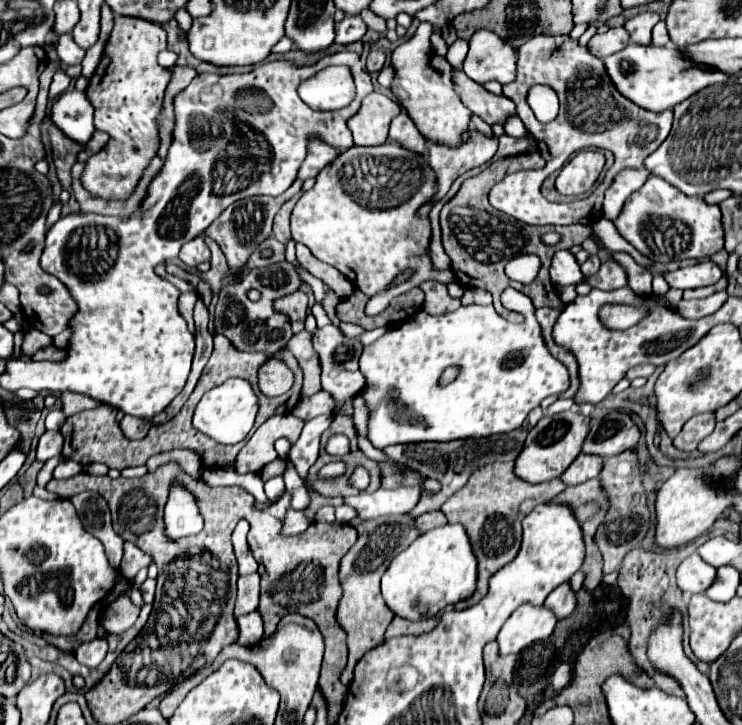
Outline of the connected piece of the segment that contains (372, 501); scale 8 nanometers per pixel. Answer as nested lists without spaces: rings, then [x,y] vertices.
[[[379,488],[373,494],[365,492],[361,496],[343,498],[343,504],[355,508],[363,520],[393,516],[393,514],[407,514],[417,502],[419,502],[419,488],[395,488],[395,490]]]

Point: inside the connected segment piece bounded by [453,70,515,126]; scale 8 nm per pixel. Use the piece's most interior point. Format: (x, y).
(493, 109)

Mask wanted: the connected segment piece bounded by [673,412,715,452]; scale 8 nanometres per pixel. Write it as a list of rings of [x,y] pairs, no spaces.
[[[711,412],[693,416],[683,430],[673,438],[673,446],[681,452],[693,452],[697,450],[697,444],[709,436],[709,432],[715,428],[715,416]]]

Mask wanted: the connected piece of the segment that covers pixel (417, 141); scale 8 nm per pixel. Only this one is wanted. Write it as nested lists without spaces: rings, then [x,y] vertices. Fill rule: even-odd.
[[[399,114],[397,118],[393,118],[389,138],[393,142],[397,142],[399,146],[403,146],[405,150],[413,150],[415,154],[425,156],[425,152],[427,152],[425,138],[419,134],[419,130],[415,128],[413,120],[407,114]]]

